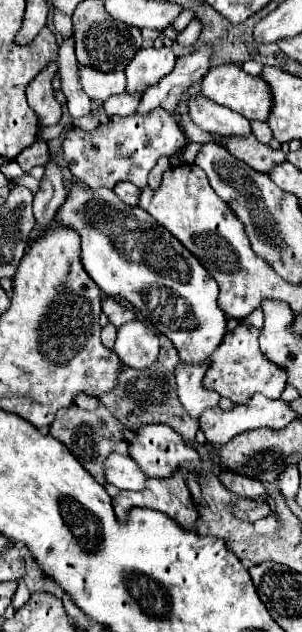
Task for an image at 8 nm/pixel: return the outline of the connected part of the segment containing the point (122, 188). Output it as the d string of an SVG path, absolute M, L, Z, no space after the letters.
M119 182L113 192L127 204L127 206L137 206L137 200L139 200L139 188L131 182Z

